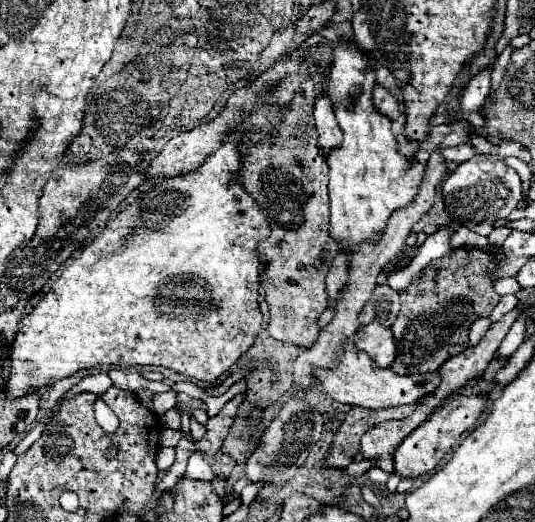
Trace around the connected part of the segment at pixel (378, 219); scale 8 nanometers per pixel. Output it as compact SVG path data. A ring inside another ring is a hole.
M341 40L335 48L335 64L331 66L329 84L335 100L335 116L343 130L343 144L327 156L329 164L329 200L331 220L329 234L343 252L357 252L363 242L375 244L391 218L393 210L409 206L423 182L425 166L417 160L407 160L397 152L397 140L391 132L391 120L373 108L371 92L375 72L367 70L371 58L355 48L353 40ZM353 86L361 88L355 102L349 100Z

